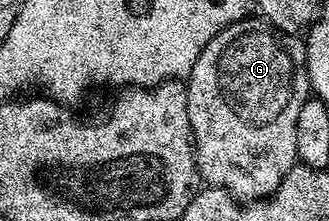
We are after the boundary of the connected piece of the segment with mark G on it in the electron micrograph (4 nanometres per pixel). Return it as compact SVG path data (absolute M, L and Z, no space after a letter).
M245 17L238 22L232 23L222 33L218 33L202 49L198 61L194 61L194 69L186 77L186 86L188 89L188 112L190 113L190 129L192 130L192 144L196 147L196 167L200 170L201 180L205 184L221 187L236 196L241 201L259 201L267 199L282 185L286 173L291 167L297 166L296 146L294 140L296 137L296 127L298 126L298 113L302 105L310 97L310 84L308 81L308 56L306 54L306 43L299 34L280 31L270 23L264 22L263 18Z

